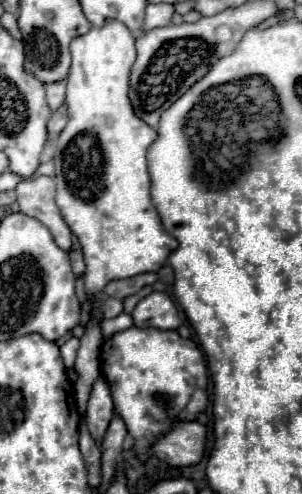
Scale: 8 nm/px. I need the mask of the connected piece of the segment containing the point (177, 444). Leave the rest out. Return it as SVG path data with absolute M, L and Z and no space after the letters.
M200 422L176 424L158 444L154 444L152 452L170 466L194 466L204 456L206 432L206 426Z

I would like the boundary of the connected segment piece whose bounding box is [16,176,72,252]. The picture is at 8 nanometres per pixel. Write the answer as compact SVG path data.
M50 176L28 178L16 186L16 202L20 206L20 212L42 222L52 232L56 244L68 252L72 248L72 232L62 220L62 214L54 204L54 196L56 182Z

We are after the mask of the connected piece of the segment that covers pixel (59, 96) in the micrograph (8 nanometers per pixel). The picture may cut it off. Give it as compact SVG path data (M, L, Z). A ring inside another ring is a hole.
M66 80L52 82L46 86L46 100L52 110L56 110L64 102L64 94L66 94Z

